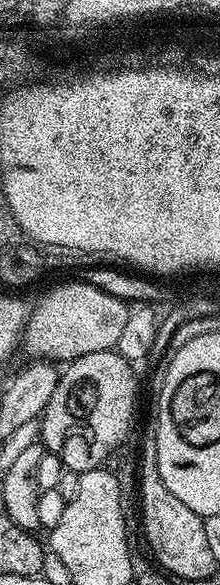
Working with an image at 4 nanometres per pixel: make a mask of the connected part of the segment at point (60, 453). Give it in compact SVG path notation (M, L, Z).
M109 350L86 354L61 371L58 386L40 420L40 438L45 449L51 455L53 452L72 474L101 467L104 459L127 441L124 439L136 412L136 376L132 368L119 352Z

